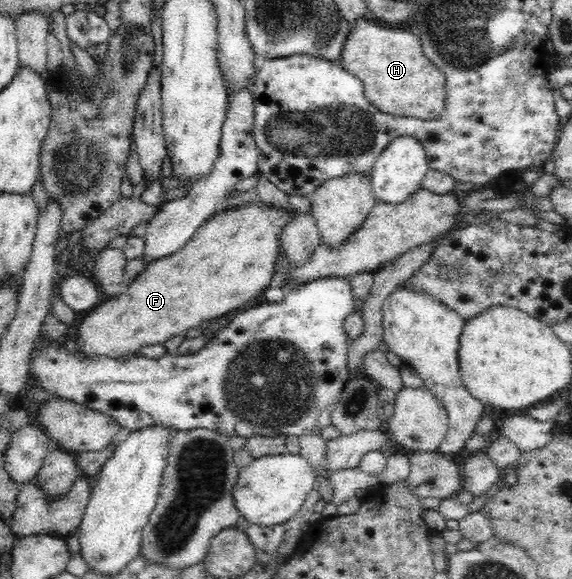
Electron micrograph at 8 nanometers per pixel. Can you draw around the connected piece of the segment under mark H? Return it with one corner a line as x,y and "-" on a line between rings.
369,16
358,18
351,27
338,62
362,81
366,99
384,113
431,120
438,119
446,107
446,75
424,55
414,31
384,27

